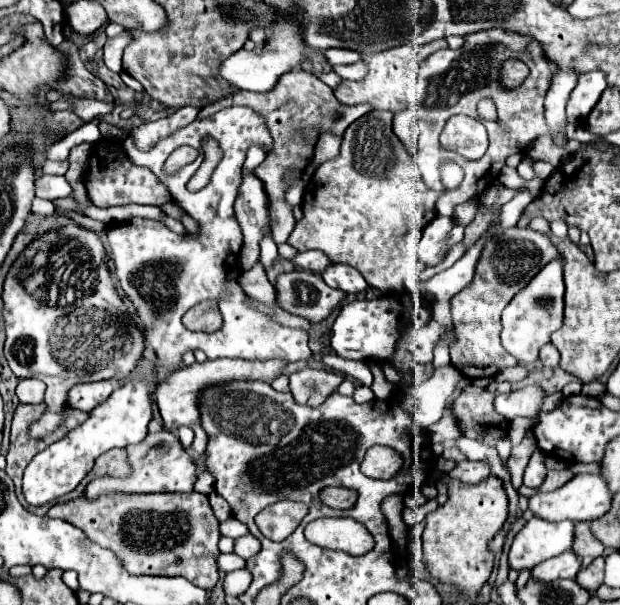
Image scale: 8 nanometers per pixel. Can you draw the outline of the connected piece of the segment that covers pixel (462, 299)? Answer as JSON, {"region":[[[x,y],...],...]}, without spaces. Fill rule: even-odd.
{"region":[[[500,181],[494,183],[498,189],[498,199],[494,203],[494,217],[488,227],[492,233],[484,241],[484,249],[474,269],[474,279],[460,293],[452,297],[452,321],[454,321],[454,343],[450,345],[452,365],[470,379],[494,377],[506,367],[514,367],[518,361],[502,347],[500,341],[500,313],[510,303],[510,299],[528,285],[528,281],[550,261],[558,257],[558,249],[552,241],[532,229],[500,229],[500,207],[510,201],[516,191],[506,189]]]}

